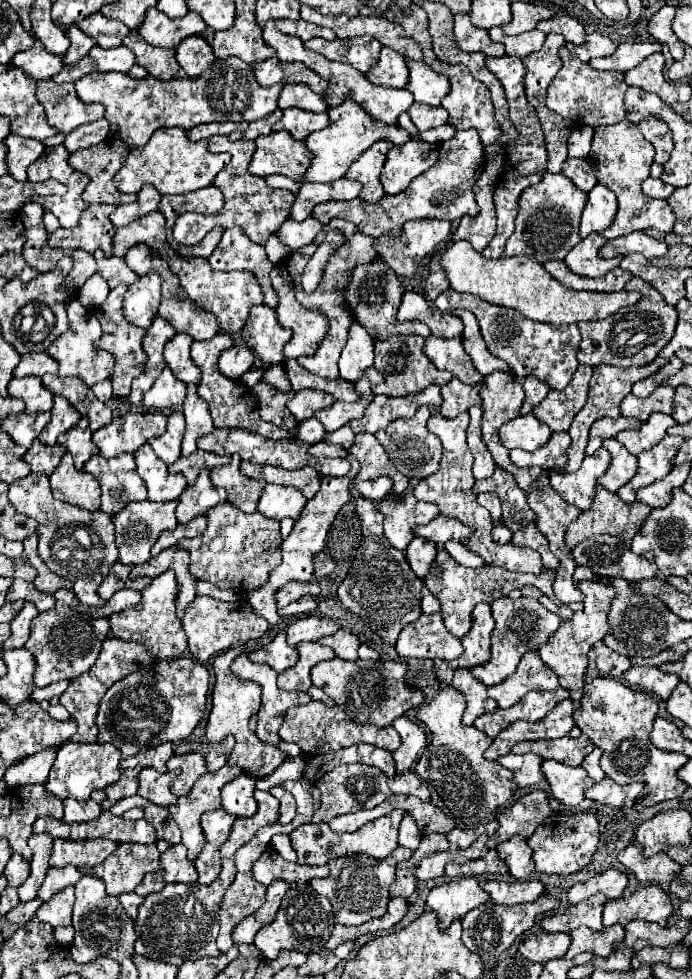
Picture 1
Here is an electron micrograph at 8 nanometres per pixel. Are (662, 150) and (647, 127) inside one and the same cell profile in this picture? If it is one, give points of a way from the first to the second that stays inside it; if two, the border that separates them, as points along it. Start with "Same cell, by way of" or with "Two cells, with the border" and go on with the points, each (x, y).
Same cell, by way of (654, 139)

